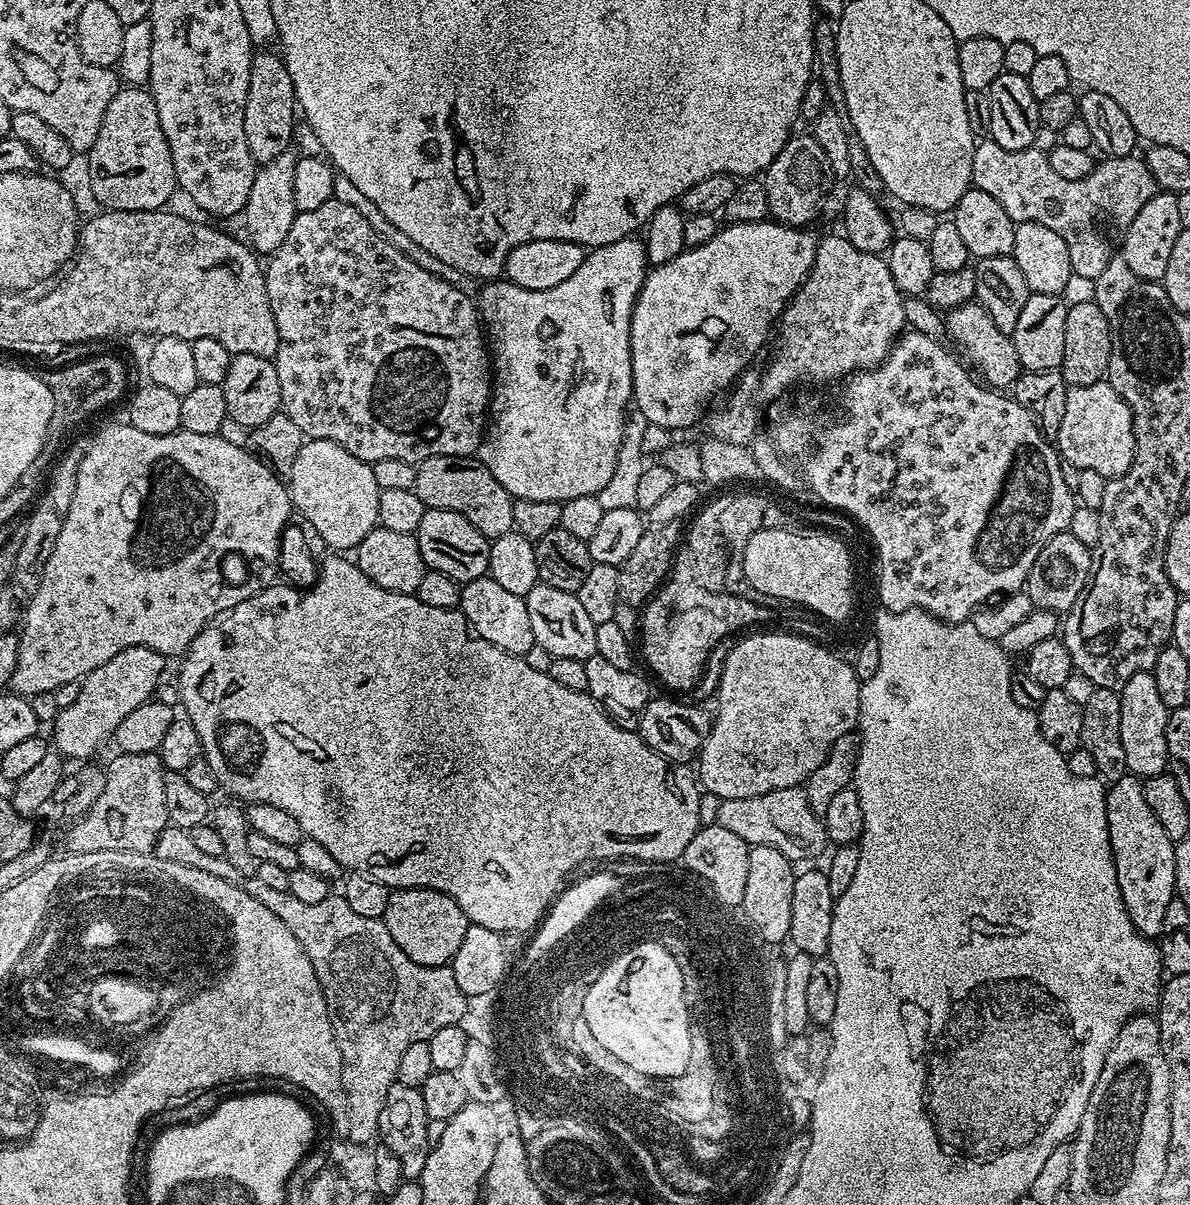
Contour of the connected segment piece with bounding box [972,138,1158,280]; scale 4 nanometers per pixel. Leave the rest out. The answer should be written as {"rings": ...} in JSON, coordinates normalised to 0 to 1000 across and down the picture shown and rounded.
{"rings":[[[832,115],[824,116],[827,117],[817,124],[817,153],[842,168],[842,174],[855,186],[872,184],[882,188],[886,194],[892,194],[899,207],[902,229],[922,232],[934,217],[936,207],[931,203],[924,183],[931,182],[939,191],[948,189],[956,174],[973,159],[970,144],[966,144],[964,135],[955,128],[925,132],[925,136],[924,134],[913,148],[900,149],[892,148],[882,139],[880,129],[869,121],[850,126]]]}

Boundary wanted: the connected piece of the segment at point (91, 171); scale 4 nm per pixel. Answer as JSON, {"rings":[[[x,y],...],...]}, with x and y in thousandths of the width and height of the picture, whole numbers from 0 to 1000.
{"rings":[[[104,71],[92,81],[86,108],[79,115],[79,121],[72,127],[74,153],[83,172],[95,176],[130,176],[137,173],[145,162],[149,162],[148,142],[143,131],[136,101],[133,101],[133,88],[121,71]]]}

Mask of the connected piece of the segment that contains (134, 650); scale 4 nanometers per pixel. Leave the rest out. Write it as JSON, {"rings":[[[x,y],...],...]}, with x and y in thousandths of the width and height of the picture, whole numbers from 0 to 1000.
{"rings":[[[109,536],[96,543],[92,549],[86,549],[82,556],[66,565],[63,572],[64,581],[58,584],[56,582],[51,587],[45,602],[46,623],[58,632],[76,630],[87,619],[87,614],[93,615],[97,612],[99,599],[103,599],[103,596],[106,596],[109,589],[129,580],[130,574],[128,573],[138,558],[138,551],[139,545],[133,543],[133,539],[126,539],[126,536]]]}

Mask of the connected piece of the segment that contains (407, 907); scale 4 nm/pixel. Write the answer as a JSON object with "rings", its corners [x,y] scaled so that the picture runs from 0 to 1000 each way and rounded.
{"rings":[[[334,737],[327,739],[324,759],[321,761],[328,778],[348,798],[355,802],[376,801],[388,783],[393,771],[392,759],[375,742],[361,737]]]}

